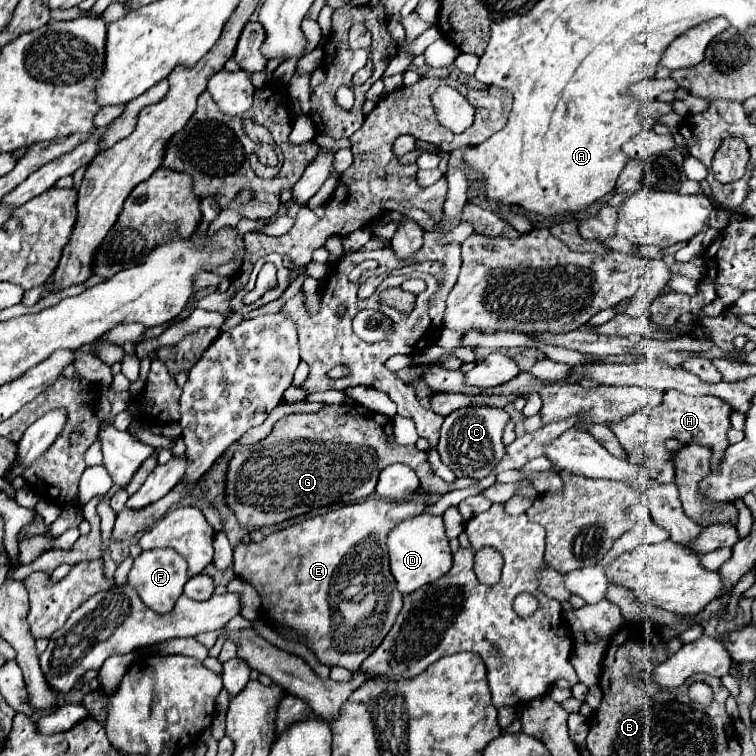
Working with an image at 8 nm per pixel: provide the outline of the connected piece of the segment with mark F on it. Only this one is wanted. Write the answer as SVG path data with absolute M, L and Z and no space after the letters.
M150 549L142 551L134 559L134 567L130 569L128 583L138 591L144 605L156 613L168 613L174 609L174 603L184 591L188 581L188 563L172 549Z

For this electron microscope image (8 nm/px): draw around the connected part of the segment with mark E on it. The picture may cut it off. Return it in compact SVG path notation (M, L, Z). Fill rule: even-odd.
M420 487L412 501L382 501L370 497L362 503L344 505L274 531L260 543L238 543L234 549L234 573L260 593L262 611L272 623L276 621L276 625L292 627L306 635L306 645L316 653L320 663L342 665L356 671L382 643L402 609L402 595L390 573L386 537L400 521L422 513L422 493L424 489ZM368 589L374 591L372 613L362 613L360 621L346 621L340 615L340 603L356 599Z

